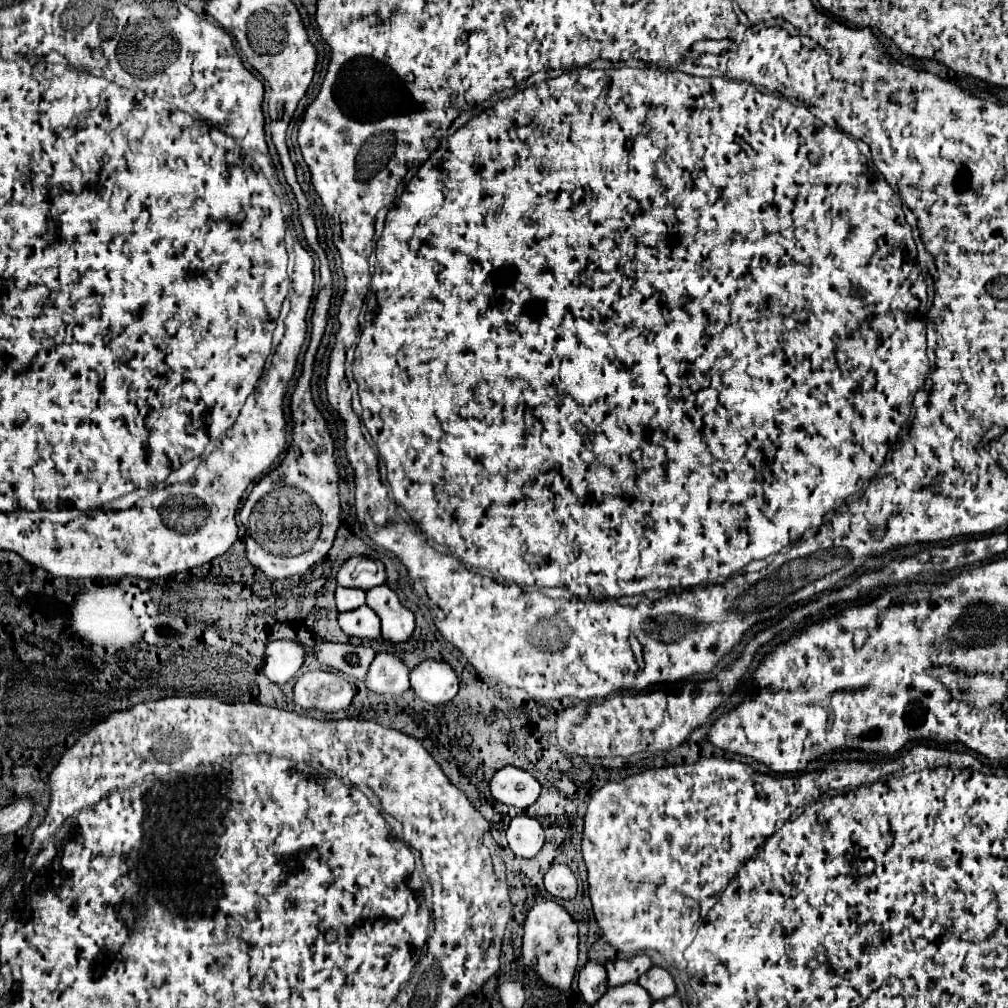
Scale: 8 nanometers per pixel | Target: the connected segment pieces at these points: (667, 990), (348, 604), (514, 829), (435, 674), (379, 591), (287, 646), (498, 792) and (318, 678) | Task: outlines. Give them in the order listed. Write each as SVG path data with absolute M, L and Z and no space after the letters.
M653 966L649 972L645 972L639 978L639 984L651 994L653 1000L661 1000L667 998L675 992L675 980L671 978L671 974L661 968L661 966Z
M337 586L335 598L337 598L337 608L339 608L339 612L355 610L355 608L359 608L359 606L365 604L365 592L363 592L361 588Z
M517 814L509 822L507 840L509 848L517 858L533 858L545 842L545 830L539 824L539 820L529 818L525 814Z
M425 660L411 672L411 688L431 704L445 704L455 698L459 680L455 670L443 660Z
M387 584L367 592L367 606L373 608L381 618L383 638L391 642L403 642L411 636L415 628L415 614L399 602L397 594Z
M275 640L265 650L265 674L271 682L289 682L305 662L307 648L297 640Z
M505 766L493 776L491 794L497 802L523 810L539 798L541 784L527 770Z
M313 670L305 672L295 682L295 702L303 708L319 708L323 712L337 712L349 708L353 688L335 672Z

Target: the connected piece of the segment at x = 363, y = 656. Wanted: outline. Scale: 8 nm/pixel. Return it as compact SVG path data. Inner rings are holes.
M319 642L315 646L315 656L319 662L331 666L337 672L345 672L353 678L363 680L367 670L375 658L375 650L371 646L353 646L353 644L333 644L333 642Z

